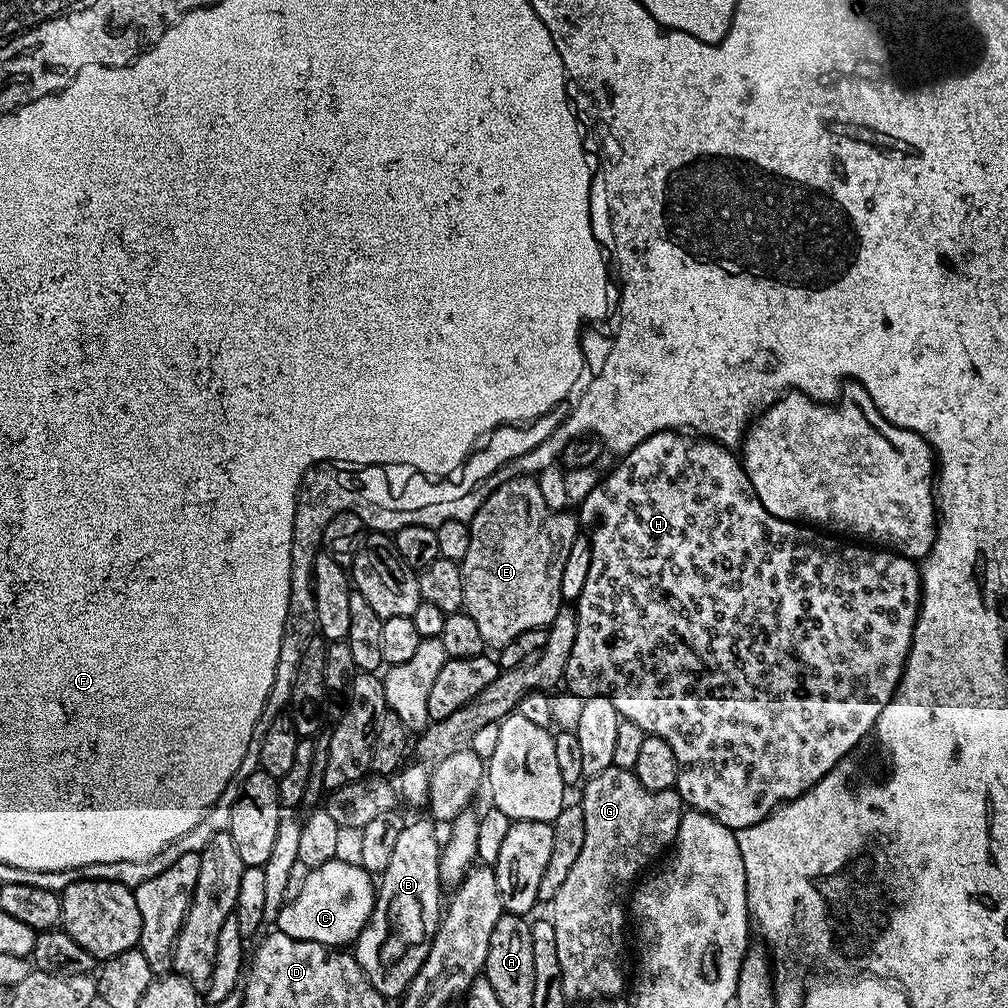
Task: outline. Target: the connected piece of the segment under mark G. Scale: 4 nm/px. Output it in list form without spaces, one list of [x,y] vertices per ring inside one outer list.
[[[631,768],[602,770],[602,774],[587,777],[583,788],[584,797],[579,797],[578,803],[586,814],[586,839],[582,841],[582,850],[574,867],[570,874],[566,874],[566,882],[558,886],[558,894],[550,902],[554,946],[558,946],[558,966],[562,966],[562,986],[568,997],[616,996],[626,988],[624,923],[630,920],[630,897],[634,885],[641,879],[640,871],[655,856],[663,857],[675,845],[686,805],[675,788],[657,792],[646,790]]]

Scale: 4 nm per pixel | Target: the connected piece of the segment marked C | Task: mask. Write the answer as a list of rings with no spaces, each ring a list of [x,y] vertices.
[[[337,859],[326,861],[324,865],[310,868],[309,877],[306,878],[306,883],[298,898],[294,898],[293,901],[280,907],[275,927],[282,934],[290,934],[290,938],[327,944],[330,948],[355,945],[374,910],[377,891],[378,888],[374,883],[373,873],[360,867],[359,864],[350,865],[348,862]]]

